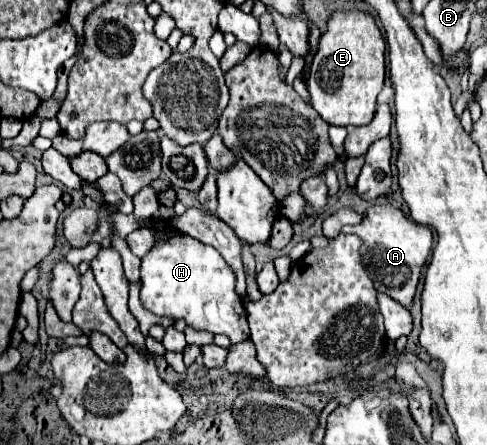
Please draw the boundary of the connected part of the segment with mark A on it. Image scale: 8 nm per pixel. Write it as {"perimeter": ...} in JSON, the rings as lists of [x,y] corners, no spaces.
{"perimeter":[[[375,204],[367,210],[367,216],[363,218],[361,224],[343,226],[341,232],[357,234],[363,240],[361,256],[365,262],[365,270],[375,284],[375,290],[391,296],[405,308],[411,308],[421,278],[421,270],[431,252],[433,244],[431,230],[425,226],[417,226],[411,218],[407,218],[401,212],[401,208],[395,208],[391,204]]]}

